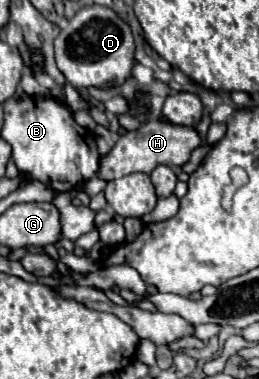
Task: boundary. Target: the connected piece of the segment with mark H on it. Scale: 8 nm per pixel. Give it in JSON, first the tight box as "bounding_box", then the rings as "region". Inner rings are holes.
{"bounding_box":[98,120,204,180],"region":[[[148,120],[134,132],[126,132],[124,136],[118,138],[114,148],[110,150],[108,156],[100,160],[100,170],[98,176],[104,180],[114,180],[126,174],[134,172],[144,172],[150,174],[156,166],[184,166],[190,160],[190,154],[200,148],[204,142],[196,128],[184,128],[176,124],[168,124],[166,120]]]}

